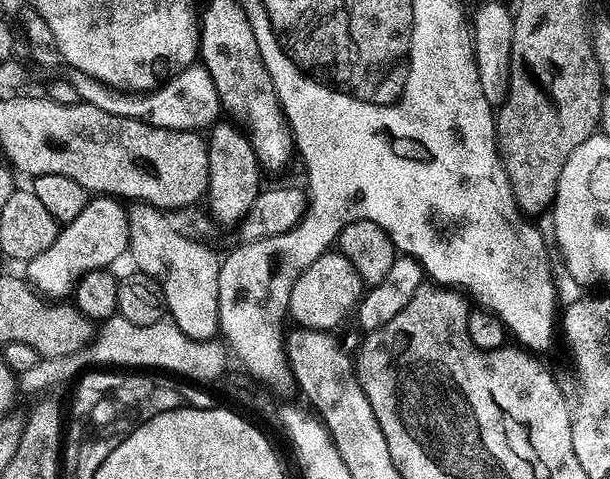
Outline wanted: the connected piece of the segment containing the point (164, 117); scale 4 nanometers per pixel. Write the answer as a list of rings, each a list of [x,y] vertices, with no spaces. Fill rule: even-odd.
[[[197,61],[170,77],[160,88],[150,90],[146,94],[126,93],[125,90],[113,89],[93,76],[83,75],[83,71],[77,67],[64,63],[56,68],[55,73],[78,92],[80,102],[98,107],[99,110],[107,111],[108,114],[139,118],[150,126],[163,127],[165,130],[198,132],[212,126],[222,112],[221,100],[215,89],[214,80],[211,79],[205,65]]]

